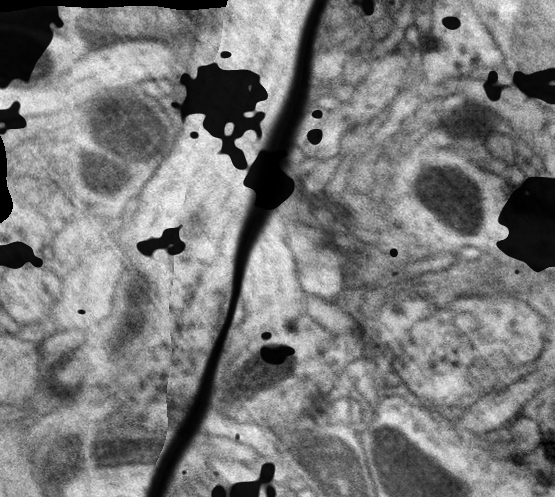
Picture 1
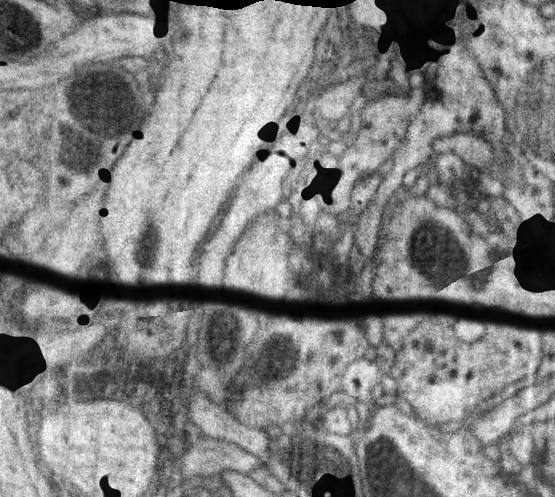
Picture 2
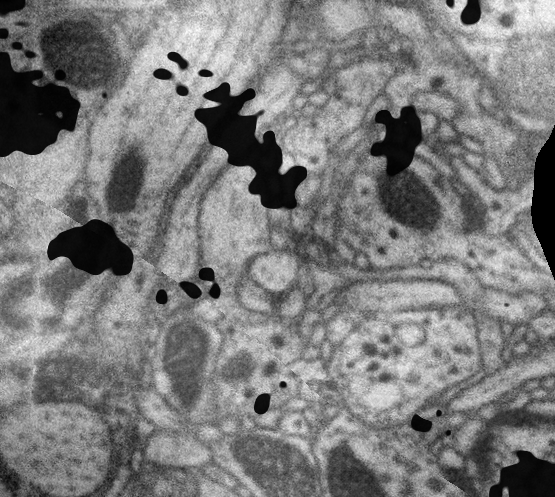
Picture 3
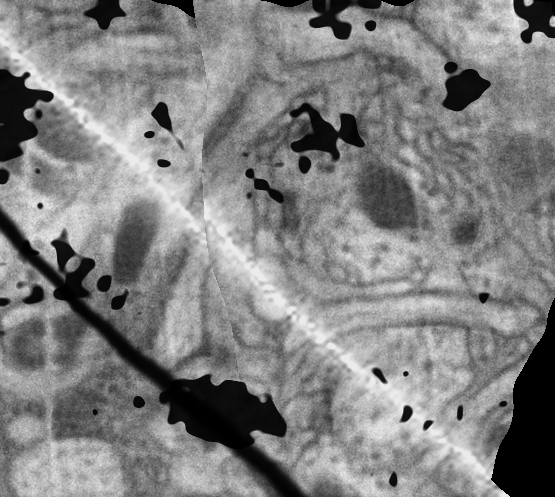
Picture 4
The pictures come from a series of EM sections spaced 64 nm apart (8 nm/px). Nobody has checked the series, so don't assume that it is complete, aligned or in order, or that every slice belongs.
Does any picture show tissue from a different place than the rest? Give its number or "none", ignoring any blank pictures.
none

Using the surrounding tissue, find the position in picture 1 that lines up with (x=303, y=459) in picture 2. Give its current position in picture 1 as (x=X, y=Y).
(x=302, y=448)

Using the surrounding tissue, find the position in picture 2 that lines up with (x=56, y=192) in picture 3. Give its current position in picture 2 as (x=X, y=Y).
(x=80, y=249)

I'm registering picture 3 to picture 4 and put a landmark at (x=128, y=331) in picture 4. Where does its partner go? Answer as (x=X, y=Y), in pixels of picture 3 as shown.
(x=144, y=269)

